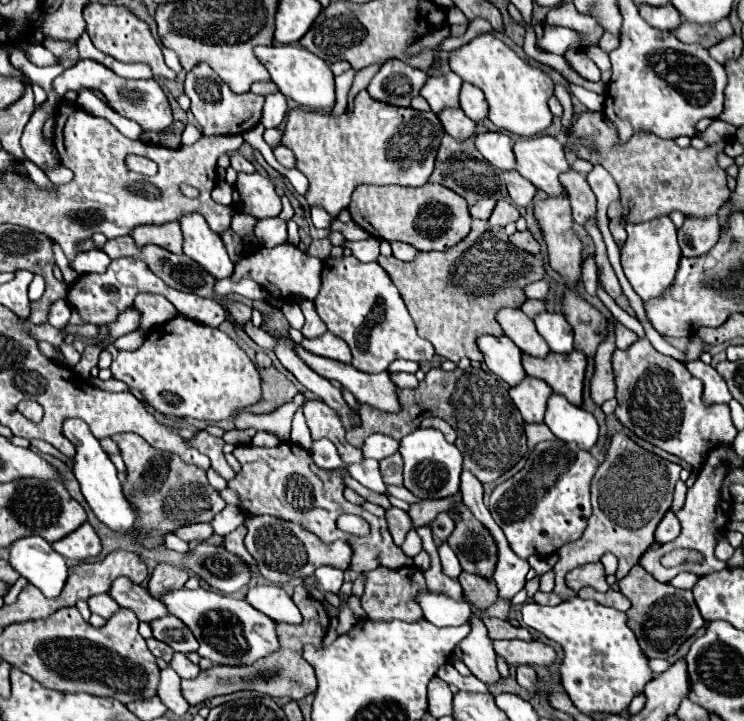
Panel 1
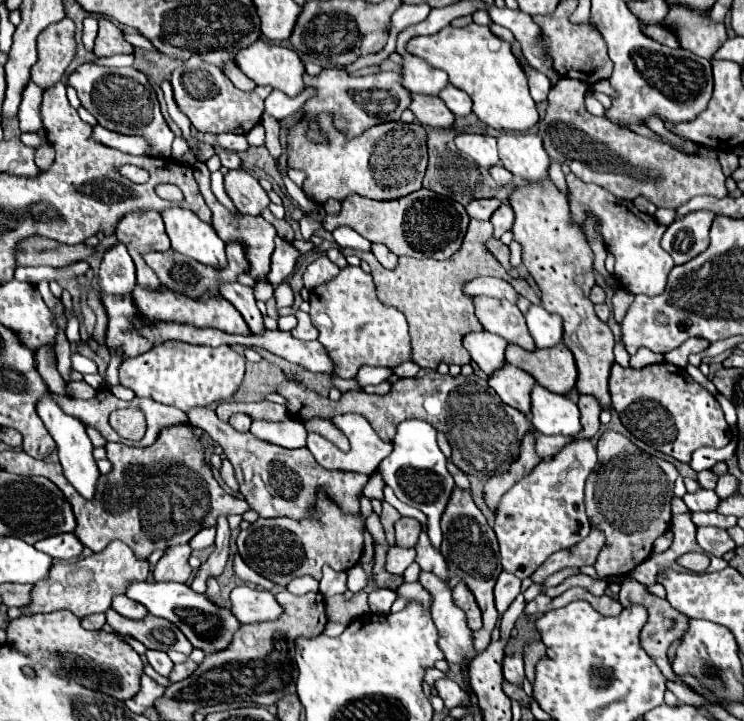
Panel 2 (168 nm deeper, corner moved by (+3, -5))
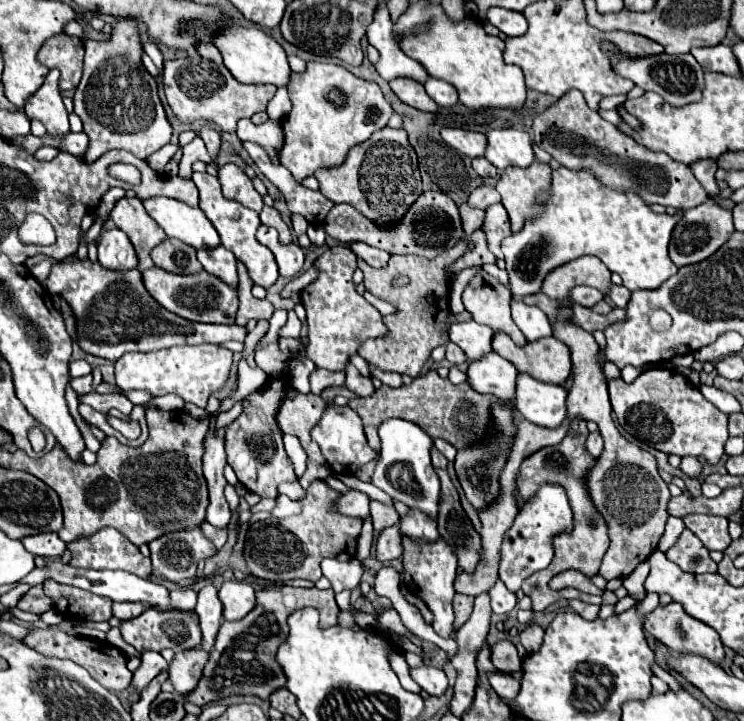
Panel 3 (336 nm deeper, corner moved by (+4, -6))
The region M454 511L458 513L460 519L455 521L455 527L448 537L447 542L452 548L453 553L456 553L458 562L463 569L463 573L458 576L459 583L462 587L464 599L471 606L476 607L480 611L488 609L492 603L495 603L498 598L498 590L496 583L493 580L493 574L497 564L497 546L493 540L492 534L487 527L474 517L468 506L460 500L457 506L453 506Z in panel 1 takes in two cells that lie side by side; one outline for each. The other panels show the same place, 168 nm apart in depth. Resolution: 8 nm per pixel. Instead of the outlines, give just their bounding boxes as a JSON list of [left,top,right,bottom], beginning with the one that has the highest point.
[[447,500,497,580],[457,572,498,611]]

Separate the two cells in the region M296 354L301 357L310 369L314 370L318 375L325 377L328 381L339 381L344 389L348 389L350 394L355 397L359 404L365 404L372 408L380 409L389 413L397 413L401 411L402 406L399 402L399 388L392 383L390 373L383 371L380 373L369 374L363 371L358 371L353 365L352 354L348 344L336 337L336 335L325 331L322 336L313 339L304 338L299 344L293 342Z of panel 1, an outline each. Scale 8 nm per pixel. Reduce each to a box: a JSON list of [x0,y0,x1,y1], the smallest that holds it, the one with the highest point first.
[[299,330,352,364],[293,342,402,413]]

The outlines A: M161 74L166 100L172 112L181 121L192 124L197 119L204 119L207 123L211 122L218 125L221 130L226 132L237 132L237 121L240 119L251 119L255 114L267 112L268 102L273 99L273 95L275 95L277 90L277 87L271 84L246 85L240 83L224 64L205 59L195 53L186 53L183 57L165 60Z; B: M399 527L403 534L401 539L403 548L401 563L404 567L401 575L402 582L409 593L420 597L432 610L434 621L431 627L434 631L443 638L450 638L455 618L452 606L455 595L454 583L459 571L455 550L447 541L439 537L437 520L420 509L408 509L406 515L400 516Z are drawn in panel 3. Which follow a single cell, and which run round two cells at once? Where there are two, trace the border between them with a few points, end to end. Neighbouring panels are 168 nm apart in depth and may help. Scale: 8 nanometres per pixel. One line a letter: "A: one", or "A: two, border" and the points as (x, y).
A: one
B: two, border (403, 535), (429, 541), (433, 541), (438, 537)

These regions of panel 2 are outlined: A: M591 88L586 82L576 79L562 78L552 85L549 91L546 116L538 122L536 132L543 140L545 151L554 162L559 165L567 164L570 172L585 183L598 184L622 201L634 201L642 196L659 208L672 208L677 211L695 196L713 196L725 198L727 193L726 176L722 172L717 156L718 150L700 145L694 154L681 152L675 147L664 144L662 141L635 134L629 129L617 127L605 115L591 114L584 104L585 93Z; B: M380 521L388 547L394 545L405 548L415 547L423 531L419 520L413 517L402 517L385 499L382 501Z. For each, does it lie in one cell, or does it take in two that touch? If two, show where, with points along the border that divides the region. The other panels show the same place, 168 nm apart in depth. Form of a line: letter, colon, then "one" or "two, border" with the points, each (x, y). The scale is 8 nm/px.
A: one
B: two, border (402, 517), (393, 526), (396, 544)

